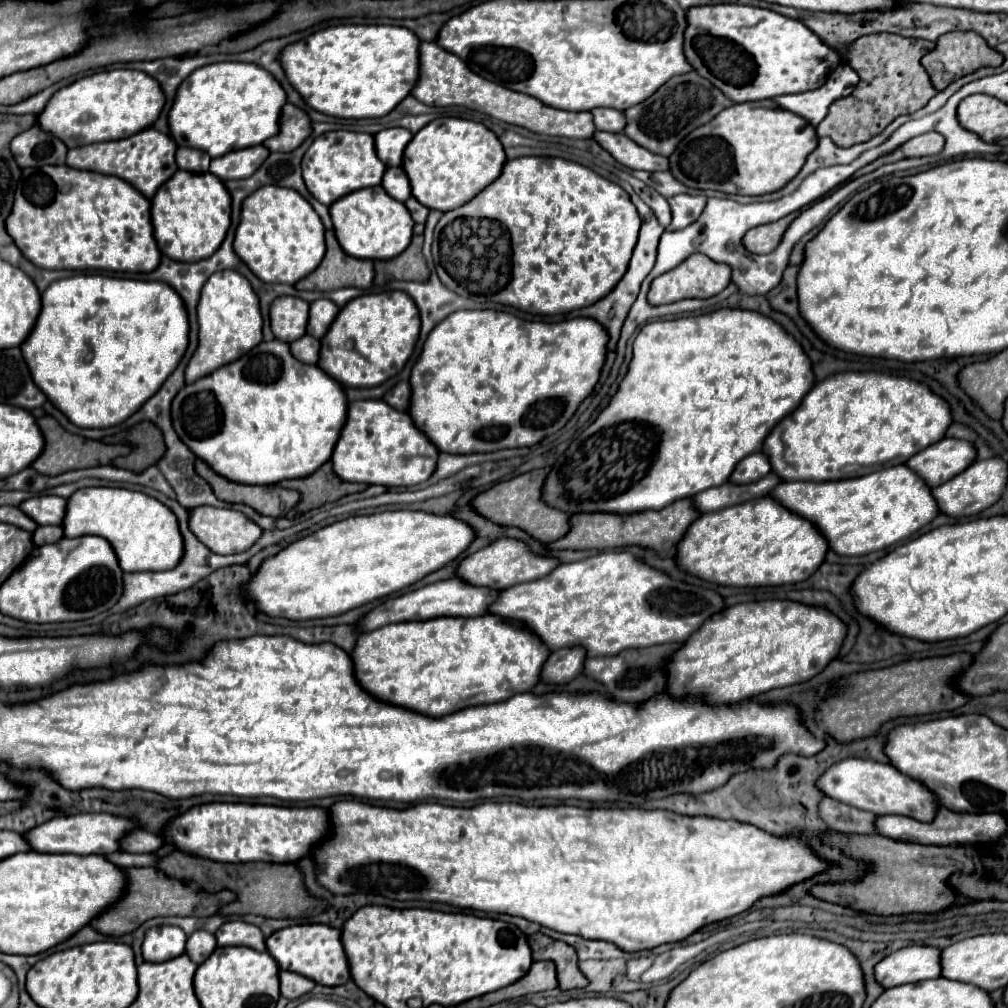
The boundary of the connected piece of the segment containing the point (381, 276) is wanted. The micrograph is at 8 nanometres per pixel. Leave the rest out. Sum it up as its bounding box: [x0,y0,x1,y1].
[375,234,429,284]

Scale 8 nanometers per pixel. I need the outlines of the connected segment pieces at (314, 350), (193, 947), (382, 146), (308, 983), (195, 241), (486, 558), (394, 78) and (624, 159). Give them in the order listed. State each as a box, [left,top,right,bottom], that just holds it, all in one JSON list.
[[291,334,321,364],[185,930,217,964],[375,128,413,166],[279,972,315,1000],[151,170,231,262],[457,538,559,588],[279,24,419,118],[595,132,669,170]]

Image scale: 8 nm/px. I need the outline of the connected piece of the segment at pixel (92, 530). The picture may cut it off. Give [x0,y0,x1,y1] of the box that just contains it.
[63,488,183,572]

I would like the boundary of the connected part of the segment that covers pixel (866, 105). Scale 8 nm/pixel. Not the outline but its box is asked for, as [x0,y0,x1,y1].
[817,34,937,146]

